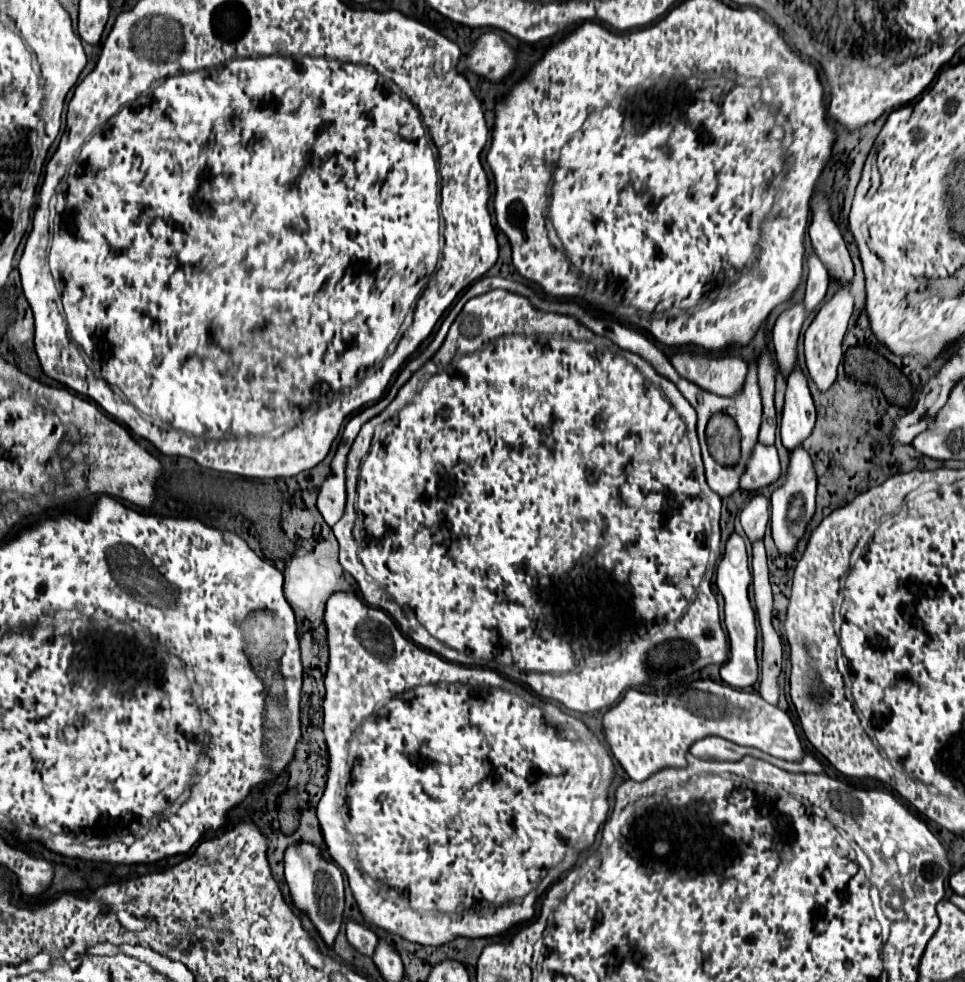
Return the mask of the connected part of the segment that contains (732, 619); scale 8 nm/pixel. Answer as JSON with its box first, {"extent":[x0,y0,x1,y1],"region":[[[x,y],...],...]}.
{"extent":[716,533,758,687],"region":[[[732,533],[726,541],[724,555],[718,563],[716,569],[716,585],[718,591],[722,593],[726,607],[724,607],[724,623],[728,629],[728,639],[730,639],[730,657],[728,661],[720,667],[720,677],[724,683],[730,687],[750,687],[758,679],[758,663],[756,663],[756,615],[754,609],[748,601],[748,585],[752,583],[752,575],[748,571],[748,555],[746,555],[746,545],[744,539],[738,533]]]}

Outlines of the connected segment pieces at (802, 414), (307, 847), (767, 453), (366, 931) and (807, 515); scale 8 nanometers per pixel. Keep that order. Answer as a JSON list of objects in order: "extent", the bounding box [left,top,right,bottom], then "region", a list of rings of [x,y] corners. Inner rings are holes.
[{"extent":[782,365,816,451],"region":[[[800,365],[792,369],[792,375],[788,375],[788,387],[786,387],[786,401],[782,411],[782,443],[790,451],[796,445],[802,445],[802,441],[810,435],[816,421],[816,409],[814,401],[808,389],[808,379],[802,373]]]},{"extent":[284,843,344,945],"region":[[[292,843],[284,853],[284,871],[294,905],[310,917],[322,939],[328,945],[332,945],[340,931],[342,913],[344,913],[342,871],[332,861],[328,861],[322,849],[314,843]]]},{"extent":[740,441,780,491],"region":[[[758,441],[740,477],[740,487],[746,491],[760,491],[762,487],[776,483],[778,477],[780,477],[780,461],[776,447]]]},{"extent":[346,921,378,955],"region":[[[348,921],[346,923],[346,937],[348,937],[350,945],[354,945],[360,953],[364,953],[364,955],[372,955],[374,953],[374,947],[376,947],[378,937],[370,929],[370,925]]]},{"extent":[770,447,816,555],"region":[[[796,447],[790,453],[788,471],[782,483],[774,485],[772,497],[770,497],[770,521],[772,521],[772,537],[776,541],[776,547],[782,555],[790,555],[798,543],[798,539],[804,535],[808,521],[814,515],[814,497],[816,497],[816,473],[812,459],[804,447]]]}]

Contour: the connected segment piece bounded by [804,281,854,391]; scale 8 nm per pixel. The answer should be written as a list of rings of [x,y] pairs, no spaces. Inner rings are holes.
[[[838,281],[838,287],[834,291],[834,295],[826,301],[822,301],[820,309],[816,311],[810,327],[804,333],[804,349],[806,349],[806,367],[808,373],[812,377],[812,381],[818,385],[820,391],[826,391],[834,379],[836,379],[836,371],[838,365],[844,357],[842,353],[842,339],[848,327],[848,321],[852,317],[852,307],[854,307],[854,295],[850,291],[850,285],[844,281]]]

